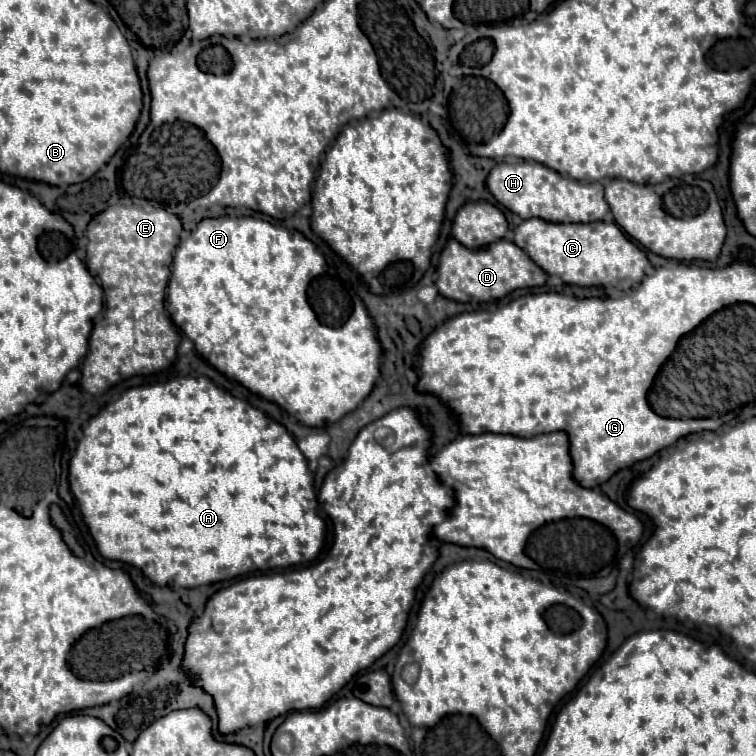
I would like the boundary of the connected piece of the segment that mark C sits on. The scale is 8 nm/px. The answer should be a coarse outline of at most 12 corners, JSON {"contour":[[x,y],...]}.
{"contour":[[526,219],[514,243],[578,287],[636,287],[648,259],[616,223]]}

